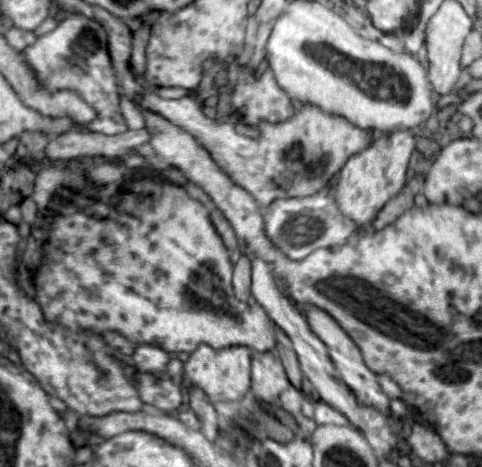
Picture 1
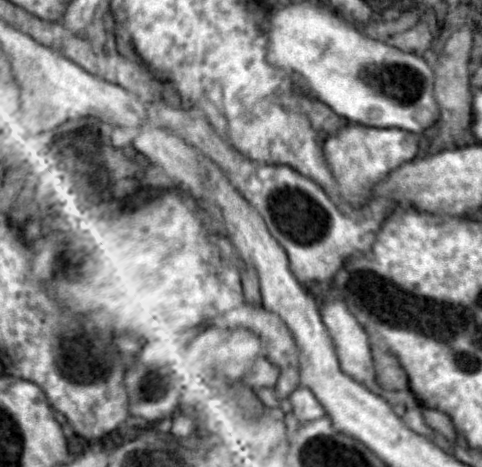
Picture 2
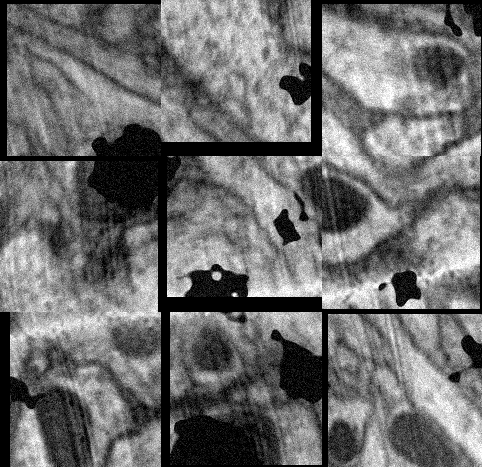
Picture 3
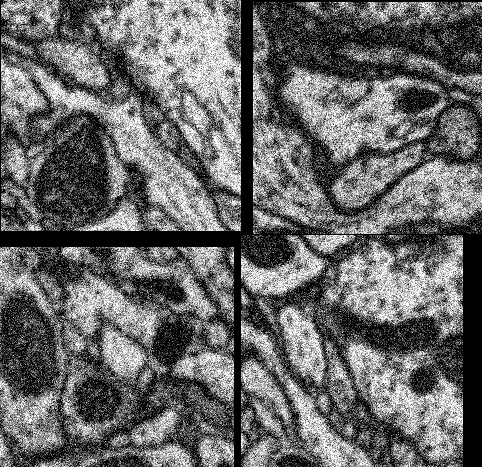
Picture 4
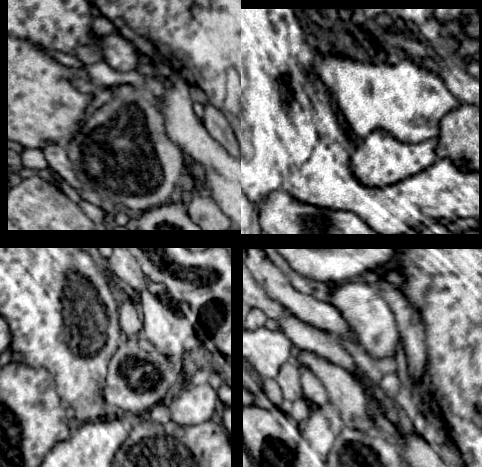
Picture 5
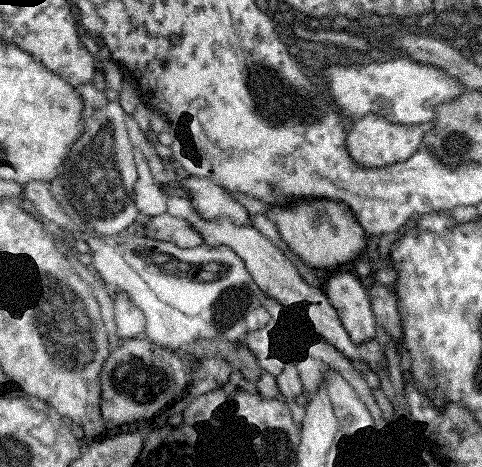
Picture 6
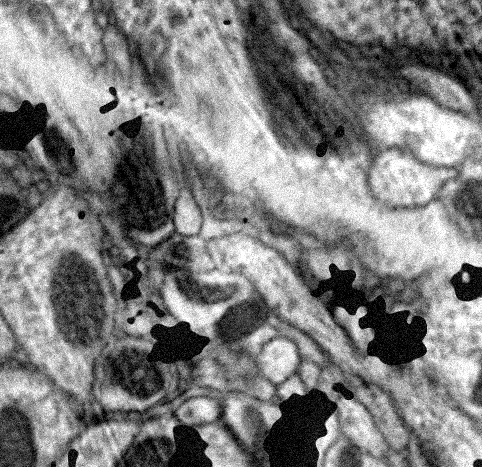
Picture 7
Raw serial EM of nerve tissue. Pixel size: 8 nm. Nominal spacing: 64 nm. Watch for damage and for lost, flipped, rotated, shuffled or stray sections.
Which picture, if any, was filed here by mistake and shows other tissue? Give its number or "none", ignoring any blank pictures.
none

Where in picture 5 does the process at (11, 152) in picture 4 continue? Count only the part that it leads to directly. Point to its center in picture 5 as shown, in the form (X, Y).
(56, 156)

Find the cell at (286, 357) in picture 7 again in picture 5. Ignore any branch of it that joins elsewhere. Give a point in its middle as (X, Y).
(267, 350)

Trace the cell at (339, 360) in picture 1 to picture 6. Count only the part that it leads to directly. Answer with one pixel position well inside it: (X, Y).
(344, 290)

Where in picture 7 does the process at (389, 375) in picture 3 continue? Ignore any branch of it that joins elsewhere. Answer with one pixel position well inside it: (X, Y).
(309, 371)

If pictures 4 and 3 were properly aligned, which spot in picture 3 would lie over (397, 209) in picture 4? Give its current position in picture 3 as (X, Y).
(445, 173)

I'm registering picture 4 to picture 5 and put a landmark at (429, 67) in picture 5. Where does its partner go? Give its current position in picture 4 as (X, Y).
(426, 80)

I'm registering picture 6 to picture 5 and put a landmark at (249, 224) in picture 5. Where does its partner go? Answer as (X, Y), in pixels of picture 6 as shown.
(244, 217)

